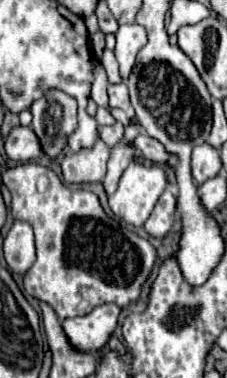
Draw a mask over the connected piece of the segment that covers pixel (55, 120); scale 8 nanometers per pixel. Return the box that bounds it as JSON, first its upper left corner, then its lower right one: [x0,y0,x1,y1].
[32,91,78,157]

